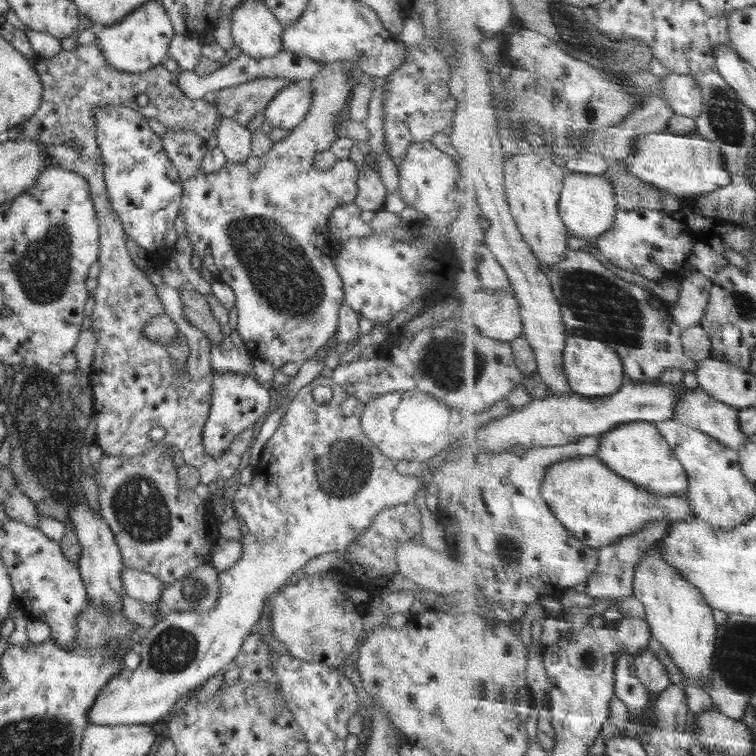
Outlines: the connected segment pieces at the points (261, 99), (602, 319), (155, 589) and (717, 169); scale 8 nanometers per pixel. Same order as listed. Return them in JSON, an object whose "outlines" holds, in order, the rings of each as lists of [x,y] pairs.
{"outlines":[[[[256,78],[236,86],[215,91],[220,116],[234,119],[245,127],[258,113],[265,110],[267,104],[280,89],[296,83],[286,78]]],[[[587,249],[568,250],[568,257],[552,267],[542,265],[553,283],[553,290],[565,310],[569,337],[590,336],[614,347],[624,359],[626,374],[634,382],[652,382],[668,369],[684,368],[698,372],[700,364],[685,352],[684,330],[678,327],[670,313],[670,304],[654,290],[626,282],[616,272],[606,268]]],[[[124,568],[122,571],[122,586],[126,595],[148,604],[157,604],[160,601],[164,584],[153,574],[138,569]]],[[[672,130],[652,133],[643,135],[636,140],[634,145],[627,148],[632,151],[632,156],[626,158],[623,162],[630,172],[661,189],[668,189],[676,196],[708,194],[708,192],[720,190],[720,188],[724,188],[724,186],[728,186],[732,182],[733,172],[727,166],[725,151],[722,150],[720,145],[700,134],[683,135],[674,133]]]]}

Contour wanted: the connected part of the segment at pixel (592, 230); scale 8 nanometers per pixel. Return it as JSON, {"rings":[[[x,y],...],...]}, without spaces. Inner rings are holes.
{"rings":[[[572,171],[567,173],[565,189],[561,198],[561,213],[570,232],[582,239],[596,241],[613,229],[618,212],[618,190],[606,175],[586,174]]]}

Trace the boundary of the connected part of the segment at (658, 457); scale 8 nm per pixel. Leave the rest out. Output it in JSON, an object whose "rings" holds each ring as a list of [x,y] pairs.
{"rings":[[[650,421],[630,422],[605,433],[597,456],[614,472],[656,494],[686,495],[690,488],[689,471],[662,430]]]}

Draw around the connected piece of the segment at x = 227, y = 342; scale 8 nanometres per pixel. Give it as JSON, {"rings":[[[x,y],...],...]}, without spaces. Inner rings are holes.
{"rings":[[[226,330],[226,336],[210,350],[210,366],[221,372],[236,372],[254,377],[252,354],[235,331]]]}

